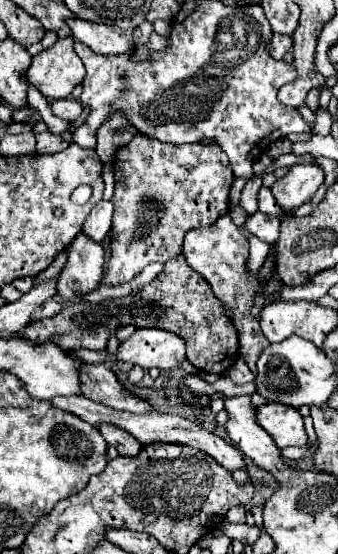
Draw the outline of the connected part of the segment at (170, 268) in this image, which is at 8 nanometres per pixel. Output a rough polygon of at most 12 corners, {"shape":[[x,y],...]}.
{"shape":[[172,258],[140,292],[76,302],[20,334],[104,350],[122,326],[186,340],[186,358],[222,374],[238,332],[210,284]]}

